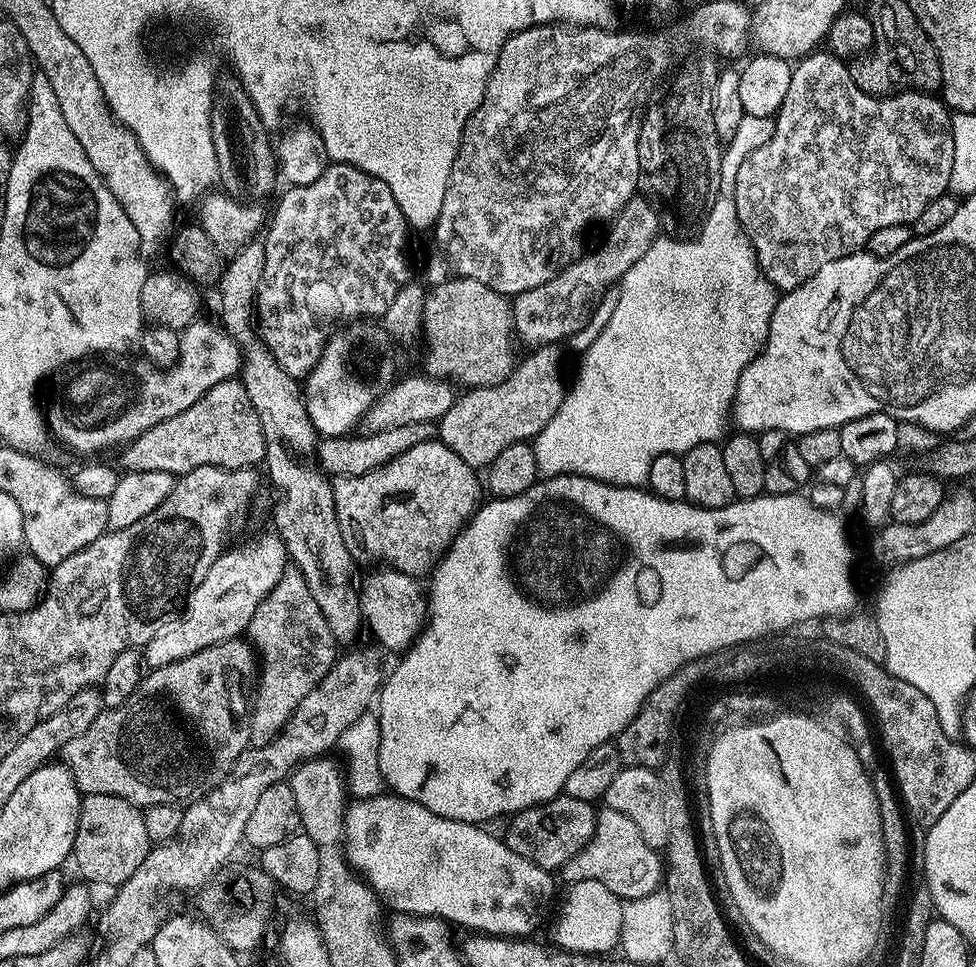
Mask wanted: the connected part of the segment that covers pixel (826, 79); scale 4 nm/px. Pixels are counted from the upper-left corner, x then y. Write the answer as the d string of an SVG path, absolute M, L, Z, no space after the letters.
M817 50L795 61L790 78L790 90L786 90L786 98L774 117L774 134L770 142L766 142L766 146L758 146L758 150L754 150L754 154L750 154L746 162L742 162L736 183L738 218L744 227L744 233L750 238L763 276L781 293L789 292L805 284L814 274L818 274L818 270L822 270L826 262L834 262L838 258L861 251L867 245L870 235L882 230L882 226L911 226L914 218L918 218L918 214L922 214L922 210L926 210L926 206L930 206L934 198L948 192L950 170L954 170L954 123L952 124L951 118L953 119L950 109L943 99L927 92L900 90L881 98L858 90L852 77L852 68L839 56L833 56L831 51Z

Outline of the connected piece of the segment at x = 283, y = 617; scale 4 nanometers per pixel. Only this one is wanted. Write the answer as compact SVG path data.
M295 566L285 568L284 573L280 578L278 578L278 582L274 588L270 590L264 598L262 598L260 605L256 610L254 610L254 616L250 618L250 622L246 629L246 636L255 651L255 655L258 657L258 683L255 685L254 699L250 704L248 739L253 745L268 744L280 731L283 730L284 723L290 719L292 711L294 711L298 706L298 702L302 702L302 698L306 698L306 694L310 694L310 690L314 690L314 686L318 686L318 682L322 682L322 678L325 674L332 669L333 664L335 664L338 659L338 645L335 638L330 634L330 626L326 622L322 610L318 610L318 602L314 602L314 594L310 594L310 586L306 582L306 578L302 573L300 573L300 569Z

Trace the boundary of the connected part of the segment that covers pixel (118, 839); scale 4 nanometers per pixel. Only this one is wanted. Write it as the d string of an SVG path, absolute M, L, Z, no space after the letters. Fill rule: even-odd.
M110 794L85 795L81 799L72 856L76 860L77 870L85 876L83 879L89 885L119 886L126 883L134 870L142 866L149 847L144 814L136 805Z

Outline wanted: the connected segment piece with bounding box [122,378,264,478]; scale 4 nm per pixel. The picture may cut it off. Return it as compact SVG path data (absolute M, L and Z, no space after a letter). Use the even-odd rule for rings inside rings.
M233 378L218 382L190 410L182 410L182 414L174 414L174 418L166 418L158 422L158 426L150 426L142 434L123 445L124 468L127 471L166 471L172 477L179 478L191 468L198 466L218 466L219 468L251 469L251 464L260 464L264 459L264 431L260 425L258 414L246 394L243 383Z

